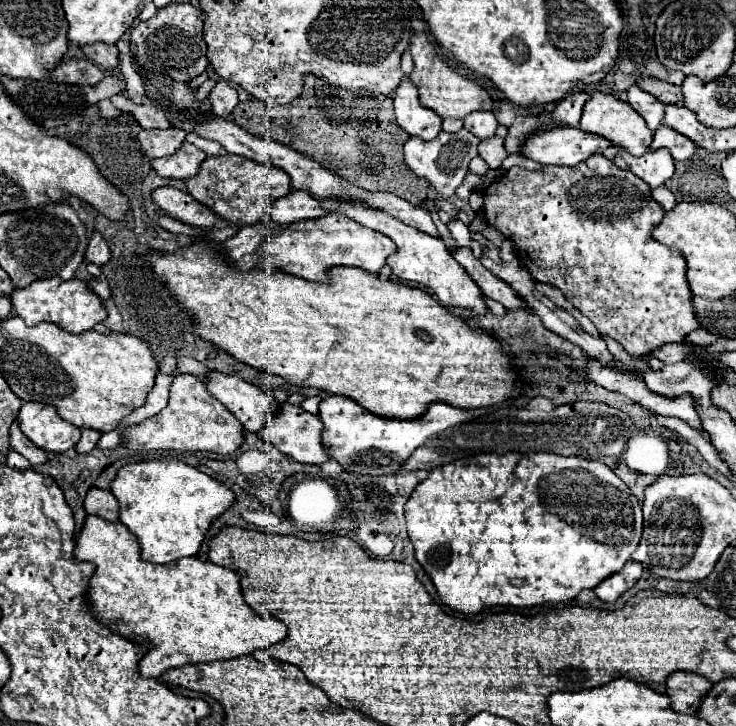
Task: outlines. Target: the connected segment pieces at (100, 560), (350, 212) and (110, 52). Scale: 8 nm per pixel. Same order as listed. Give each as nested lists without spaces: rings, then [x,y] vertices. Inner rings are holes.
[[[87,516],[83,530],[75,540],[75,556],[95,564],[95,572],[85,592],[85,602],[89,604],[93,618],[105,624],[105,628],[115,630],[115,634],[147,648],[147,654],[139,662],[139,672],[143,678],[159,678],[165,670],[185,664],[231,660],[251,654],[253,650],[265,650],[281,642],[287,634],[283,622],[273,616],[263,618],[245,604],[239,588],[239,576],[235,572],[195,556],[181,558],[171,564],[149,564],[141,560],[137,538],[133,538],[121,522],[107,522],[99,516]]]
[[[321,200],[321,206],[323,210],[327,212],[343,212],[345,216],[357,220],[359,224],[367,226],[367,228],[373,228],[381,234],[387,234],[395,244],[397,244],[397,254],[387,258],[387,264],[391,266],[393,274],[401,280],[411,280],[411,282],[417,282],[425,288],[431,288],[437,296],[437,300],[443,304],[443,306],[453,306],[453,308],[465,308],[473,314],[487,314],[489,308],[485,304],[485,296],[481,292],[481,288],[473,282],[473,278],[469,278],[469,274],[465,274],[465,270],[461,270],[461,266],[455,262],[455,258],[449,254],[447,246],[433,238],[433,236],[425,236],[421,234],[417,228],[413,226],[407,226],[403,224],[401,220],[393,218],[393,216],[387,216],[385,212],[379,212],[379,210],[373,210],[373,208],[367,208],[359,202],[339,202],[339,200]]]
[[[97,42],[97,44],[83,46],[81,50],[83,50],[83,54],[85,54],[91,62],[95,62],[97,66],[101,66],[101,68],[105,68],[105,70],[115,70],[115,68],[119,66],[117,46]]]

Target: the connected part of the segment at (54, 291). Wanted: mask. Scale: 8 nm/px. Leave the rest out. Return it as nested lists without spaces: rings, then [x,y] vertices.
[[[45,278],[45,280],[37,280],[33,284],[29,284],[27,288],[19,288],[13,290],[13,294],[9,296],[11,304],[17,312],[17,316],[21,316],[25,320],[27,326],[35,326],[39,322],[55,322],[61,324],[61,328],[79,334],[85,330],[91,330],[97,322],[103,322],[107,318],[107,310],[101,302],[101,298],[83,282],[83,280],[61,280],[61,278]]]

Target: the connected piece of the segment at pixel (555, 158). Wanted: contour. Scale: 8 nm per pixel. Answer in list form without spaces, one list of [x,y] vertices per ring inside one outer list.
[[[563,126],[529,136],[523,146],[523,154],[547,166],[575,166],[609,146],[611,142],[607,138],[599,138],[597,134],[589,134],[579,128]]]

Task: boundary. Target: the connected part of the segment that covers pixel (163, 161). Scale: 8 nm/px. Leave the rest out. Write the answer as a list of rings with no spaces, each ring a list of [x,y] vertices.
[[[183,142],[183,148],[177,154],[165,156],[165,158],[153,158],[151,166],[159,176],[185,180],[199,172],[205,158],[207,158],[207,154],[203,150],[195,148],[189,142]]]

